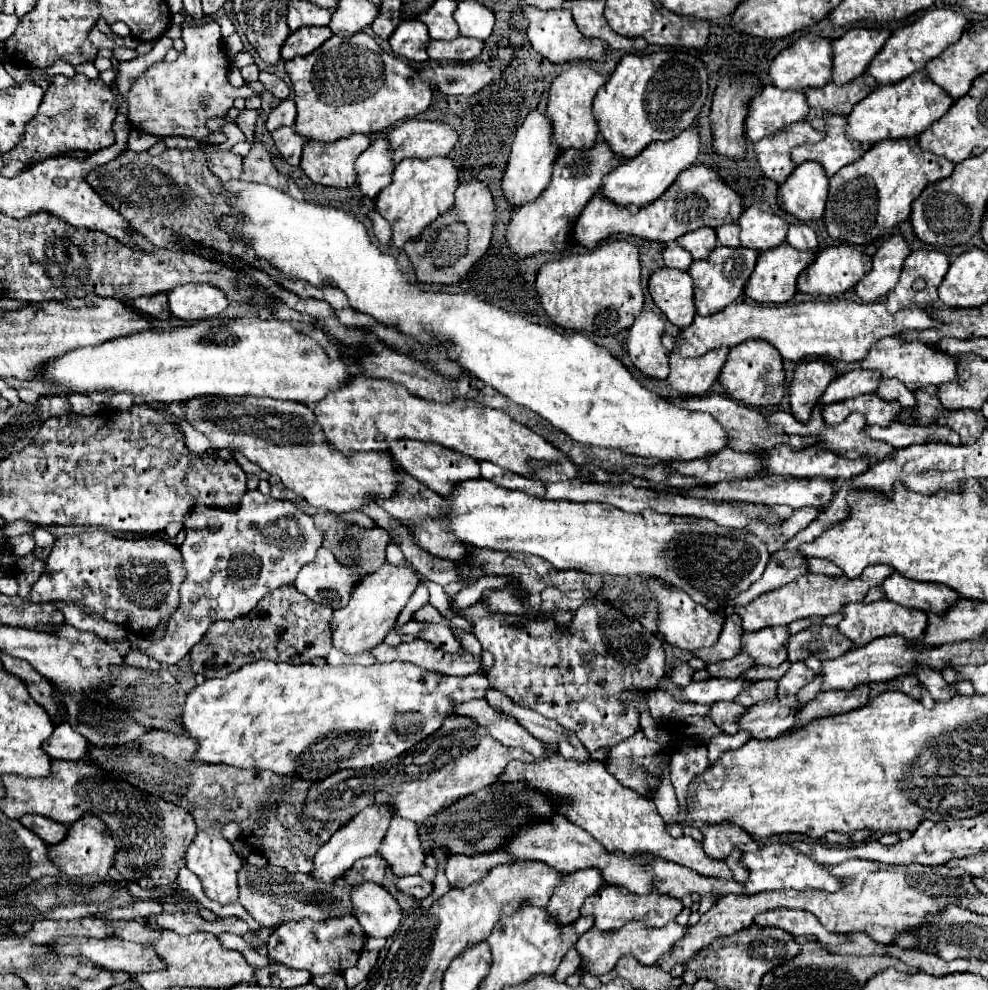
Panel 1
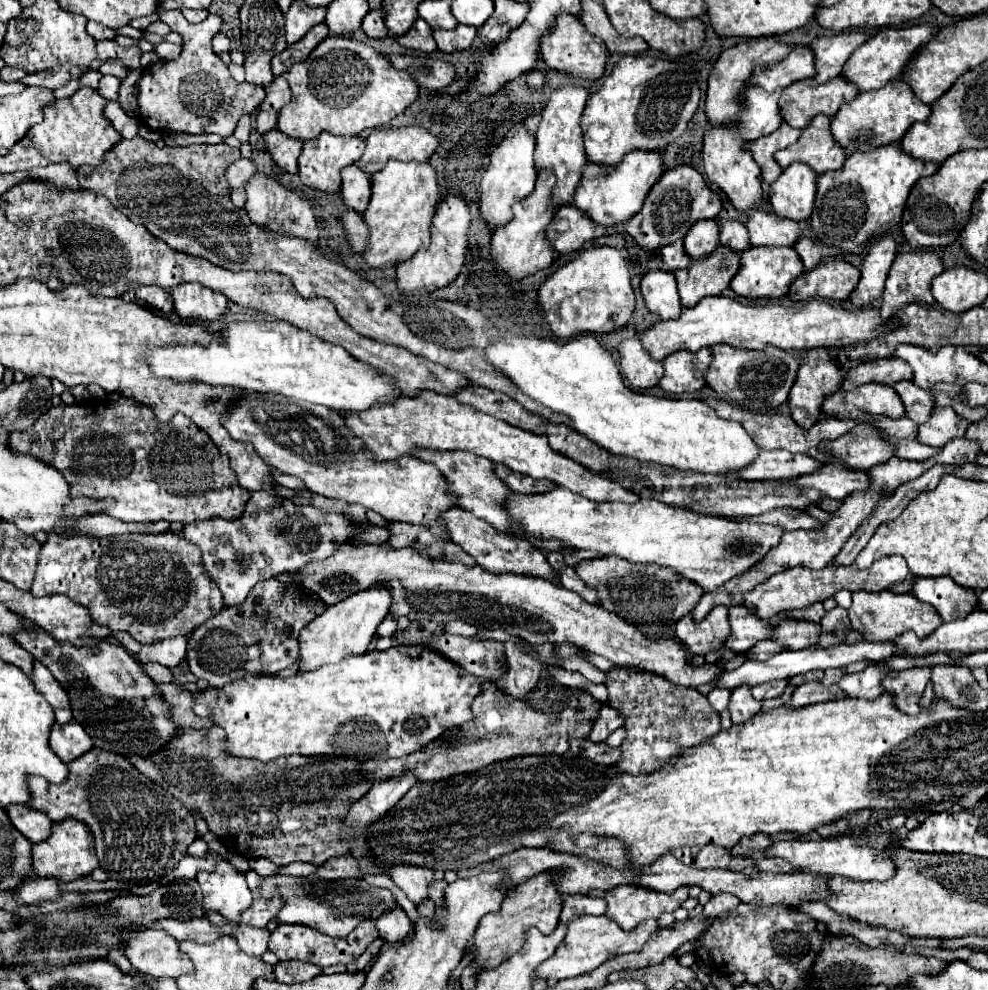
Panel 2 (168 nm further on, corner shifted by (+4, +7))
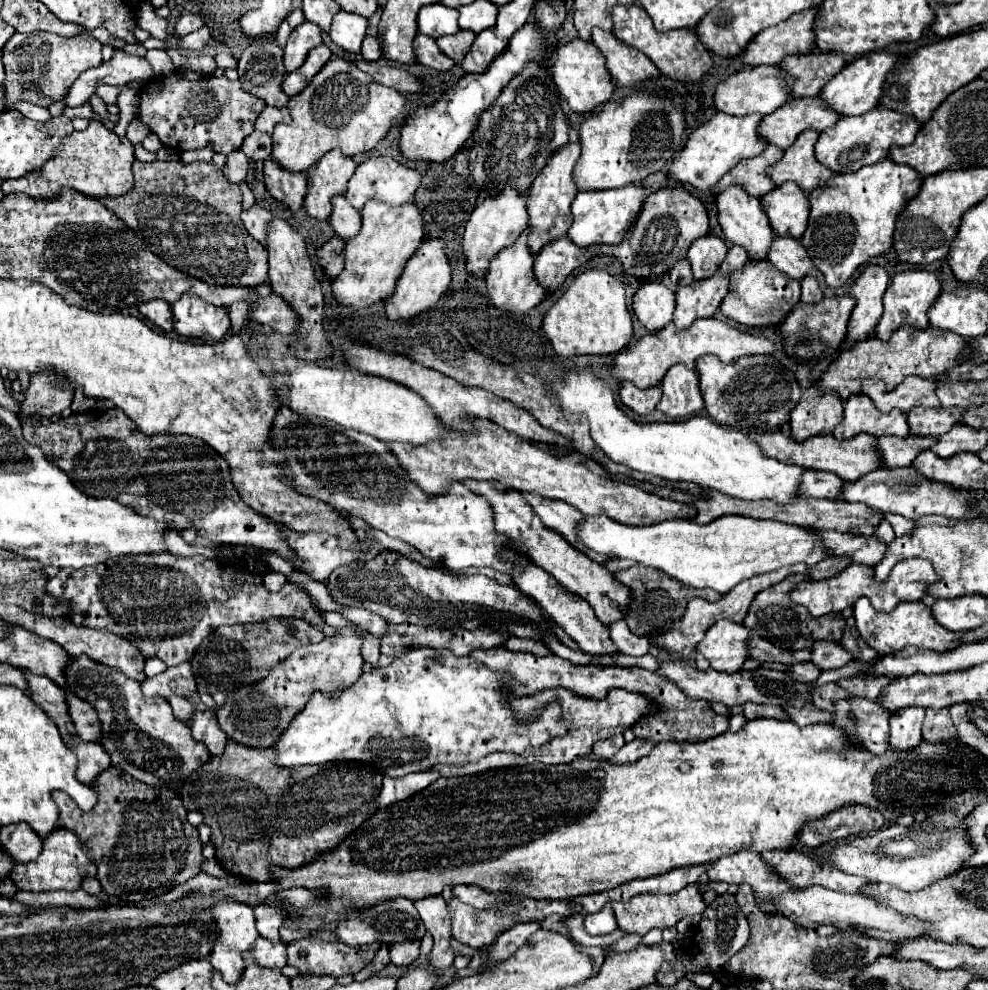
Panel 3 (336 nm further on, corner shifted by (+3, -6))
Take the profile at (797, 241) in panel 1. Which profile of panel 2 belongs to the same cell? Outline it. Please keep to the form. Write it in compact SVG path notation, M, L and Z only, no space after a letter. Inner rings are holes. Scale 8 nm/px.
M800 237L800 241L794 245L794 249L802 257L802 263L804 263L806 271L818 267L818 263L820 263L820 247L818 247L816 241L812 241L808 237Z

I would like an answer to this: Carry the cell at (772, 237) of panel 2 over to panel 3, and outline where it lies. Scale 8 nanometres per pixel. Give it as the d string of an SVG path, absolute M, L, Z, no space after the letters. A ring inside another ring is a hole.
M775 236L767 260L789 278L801 280L803 276L811 274L815 270L811 258L807 256L807 250L803 244L791 236Z

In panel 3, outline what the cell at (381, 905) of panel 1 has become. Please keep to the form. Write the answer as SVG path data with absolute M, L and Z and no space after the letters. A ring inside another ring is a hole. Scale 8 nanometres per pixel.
M413 940L413 942L391 942L389 944L389 954L391 954L391 962L395 966L409 966L417 960L419 956L419 946L421 940Z

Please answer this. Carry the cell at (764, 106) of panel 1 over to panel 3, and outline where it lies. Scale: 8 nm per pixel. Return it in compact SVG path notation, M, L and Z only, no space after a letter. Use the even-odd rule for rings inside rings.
M717 112L707 124L693 130L685 148L675 156L669 176L683 184L693 184L699 190L713 188L719 178L731 170L737 162L745 158L753 158L755 154L767 148L767 140L759 134L759 124L763 114L747 114L747 116L731 116L725 112Z

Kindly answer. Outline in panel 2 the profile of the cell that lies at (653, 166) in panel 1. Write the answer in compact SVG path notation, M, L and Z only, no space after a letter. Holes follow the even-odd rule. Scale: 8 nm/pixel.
M632 151L616 167L600 167L586 163L572 205L582 213L586 213L590 221L594 221L596 225L608 227L608 225L624 223L642 209L644 197L648 195L652 185L660 179L660 175L662 175L660 151Z

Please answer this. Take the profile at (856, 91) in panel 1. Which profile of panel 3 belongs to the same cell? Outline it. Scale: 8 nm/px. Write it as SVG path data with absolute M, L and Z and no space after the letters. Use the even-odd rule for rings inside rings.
M791 98L785 106L763 118L763 134L769 144L789 148L795 138L805 130L823 132L839 120L839 114L831 110L823 98Z

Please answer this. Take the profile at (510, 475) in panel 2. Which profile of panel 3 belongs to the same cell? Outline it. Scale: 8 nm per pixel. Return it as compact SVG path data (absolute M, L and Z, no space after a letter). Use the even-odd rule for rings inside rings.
M523 492L523 498L549 530L555 530L557 534L561 534L567 542L571 542L571 546L575 544L575 522L583 518L579 510L575 510L573 506L567 506L565 502L535 496L531 492Z

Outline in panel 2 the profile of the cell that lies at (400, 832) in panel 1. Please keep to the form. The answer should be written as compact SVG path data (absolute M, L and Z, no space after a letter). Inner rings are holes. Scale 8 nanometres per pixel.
M396 865L390 869L390 877L406 893L406 897L418 905L428 899L428 885L434 881L434 871L412 865Z

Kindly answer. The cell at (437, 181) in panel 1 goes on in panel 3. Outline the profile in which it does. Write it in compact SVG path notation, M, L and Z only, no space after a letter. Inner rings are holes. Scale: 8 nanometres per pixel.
M369 200L361 210L361 216L363 226L359 234L347 240L345 270L333 282L335 298L341 304L353 308L363 308L389 298L397 286L397 280L401 278L407 260L415 254L425 236L425 220L415 202L405 202L399 208L393 208L385 202Z

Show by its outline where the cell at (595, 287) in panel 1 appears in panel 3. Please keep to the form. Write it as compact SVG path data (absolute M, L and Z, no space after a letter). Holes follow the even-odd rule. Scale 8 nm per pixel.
M585 270L577 274L563 296L545 314L543 330L559 356L619 352L633 334L625 286L605 270Z

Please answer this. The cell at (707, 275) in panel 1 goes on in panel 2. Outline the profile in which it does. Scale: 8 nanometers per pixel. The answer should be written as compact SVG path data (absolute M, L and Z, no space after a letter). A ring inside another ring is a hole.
M718 245L708 257L696 259L690 267L674 271L680 301L684 307L694 307L700 299L720 295L740 267L740 253Z

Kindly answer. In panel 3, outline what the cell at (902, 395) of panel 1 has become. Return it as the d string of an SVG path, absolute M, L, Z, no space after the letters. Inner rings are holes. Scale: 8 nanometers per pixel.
M915 406L907 412L907 424L913 436L941 436L959 422L961 408L923 408Z

